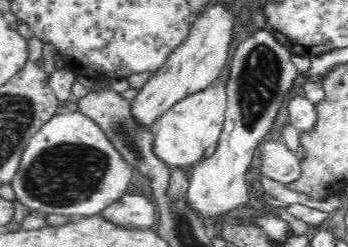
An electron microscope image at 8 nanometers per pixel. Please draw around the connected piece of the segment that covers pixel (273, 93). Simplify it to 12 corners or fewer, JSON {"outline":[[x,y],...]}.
{"outline":[[269,30],[239,44],[215,153],[185,204],[213,219],[248,203],[256,143],[301,72]]}

